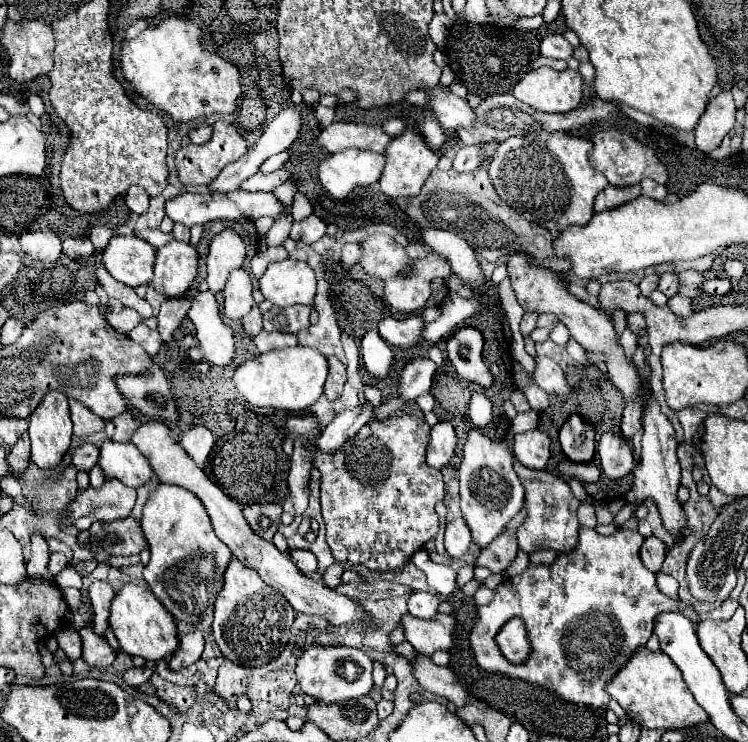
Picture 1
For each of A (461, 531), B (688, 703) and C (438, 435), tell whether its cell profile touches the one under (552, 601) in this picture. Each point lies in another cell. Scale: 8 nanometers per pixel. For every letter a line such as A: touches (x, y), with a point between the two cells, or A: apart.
A: apart
B: touches (618, 669)
C: apart

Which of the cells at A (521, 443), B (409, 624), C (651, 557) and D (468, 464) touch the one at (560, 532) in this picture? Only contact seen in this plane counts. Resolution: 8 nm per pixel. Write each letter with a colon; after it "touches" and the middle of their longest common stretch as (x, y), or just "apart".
A: touches (529, 467)
B: apart
C: apart
D: touches (519, 480)

